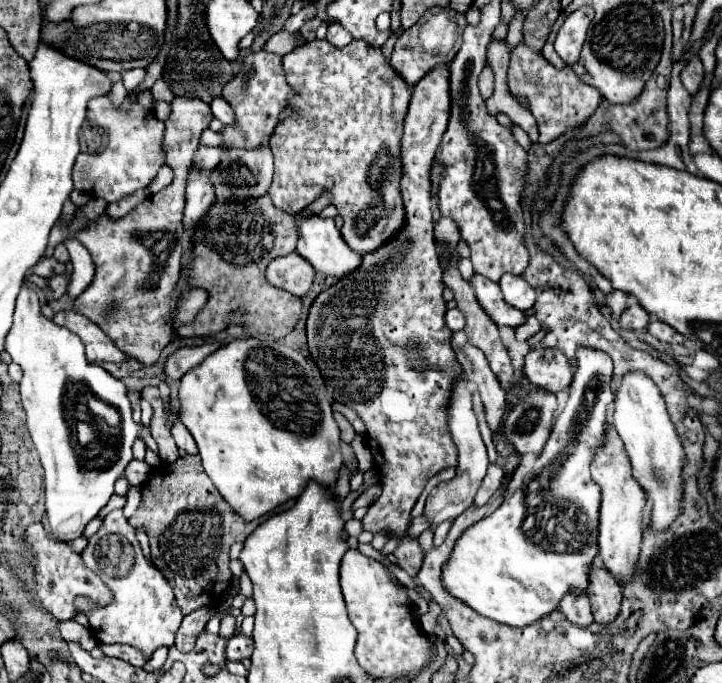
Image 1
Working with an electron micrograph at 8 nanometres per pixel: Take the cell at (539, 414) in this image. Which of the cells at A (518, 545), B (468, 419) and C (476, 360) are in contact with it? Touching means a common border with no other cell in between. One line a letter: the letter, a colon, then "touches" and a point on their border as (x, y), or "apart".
A: touches (548, 438)
B: apart
C: touches (502, 424)

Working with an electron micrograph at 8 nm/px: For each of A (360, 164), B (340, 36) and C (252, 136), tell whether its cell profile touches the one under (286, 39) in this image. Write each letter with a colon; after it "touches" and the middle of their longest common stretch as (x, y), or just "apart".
A: touches (290, 51)
B: apart
C: touches (273, 51)

